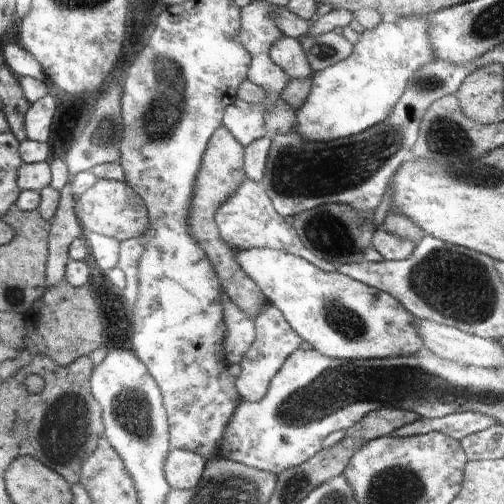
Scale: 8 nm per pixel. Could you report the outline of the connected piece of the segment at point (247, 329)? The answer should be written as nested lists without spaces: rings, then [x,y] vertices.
[[[226,302],[226,326],[228,326],[226,336],[228,362],[238,364],[254,340],[254,318],[248,320],[242,312],[238,312],[234,304],[230,306],[230,302]]]

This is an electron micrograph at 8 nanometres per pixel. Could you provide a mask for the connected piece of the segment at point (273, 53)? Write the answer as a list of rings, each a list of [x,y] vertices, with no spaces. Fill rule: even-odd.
[[[282,36],[272,44],[269,52],[270,58],[278,65],[291,79],[311,78],[314,70],[304,54],[302,43],[292,37]]]

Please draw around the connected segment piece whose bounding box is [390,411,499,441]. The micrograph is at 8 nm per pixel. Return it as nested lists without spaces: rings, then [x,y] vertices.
[[[472,411],[457,412],[435,419],[418,417],[414,422],[394,430],[390,436],[402,438],[426,434],[428,431],[436,431],[461,441],[466,436],[470,436],[470,434],[480,432],[496,424],[499,424],[499,422],[496,418],[492,418],[492,416]]]

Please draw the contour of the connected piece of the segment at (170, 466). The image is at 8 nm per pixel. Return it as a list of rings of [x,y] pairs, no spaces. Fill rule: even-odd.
[[[169,448],[164,460],[164,478],[171,488],[194,488],[205,469],[206,458],[191,449]]]

